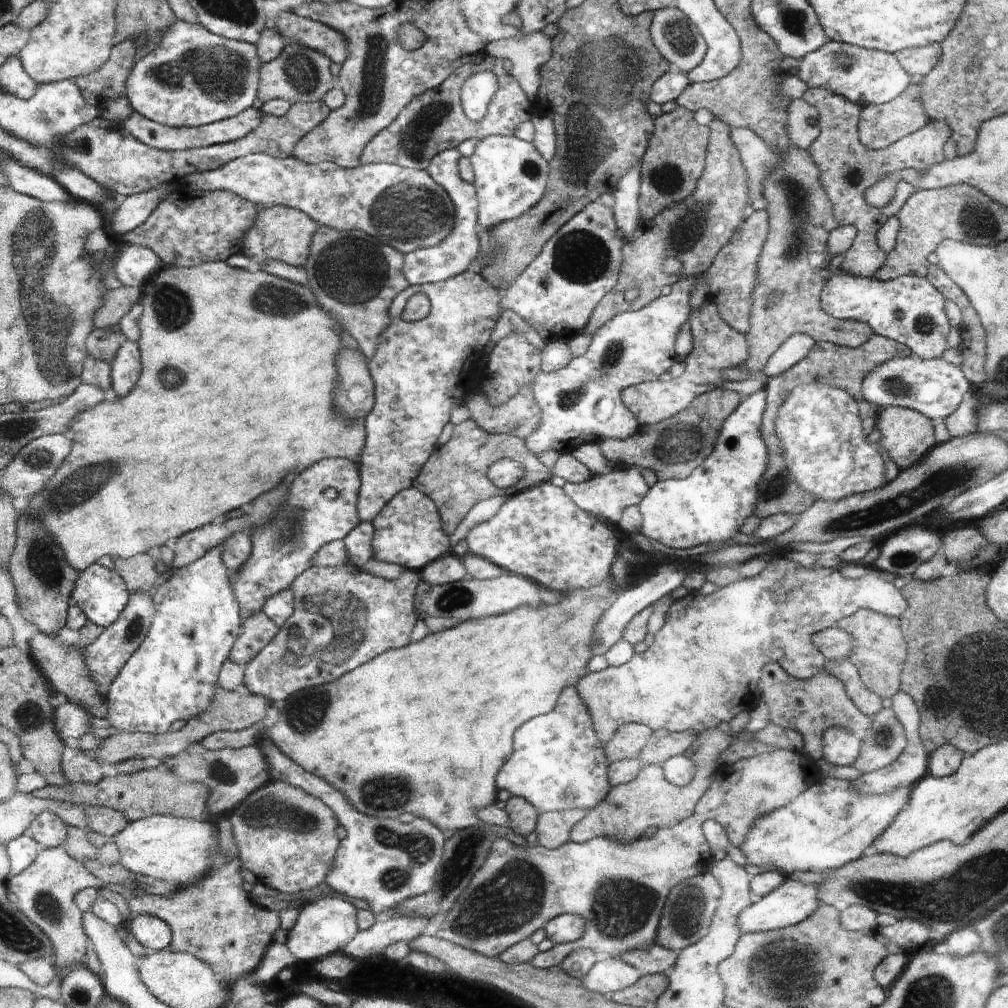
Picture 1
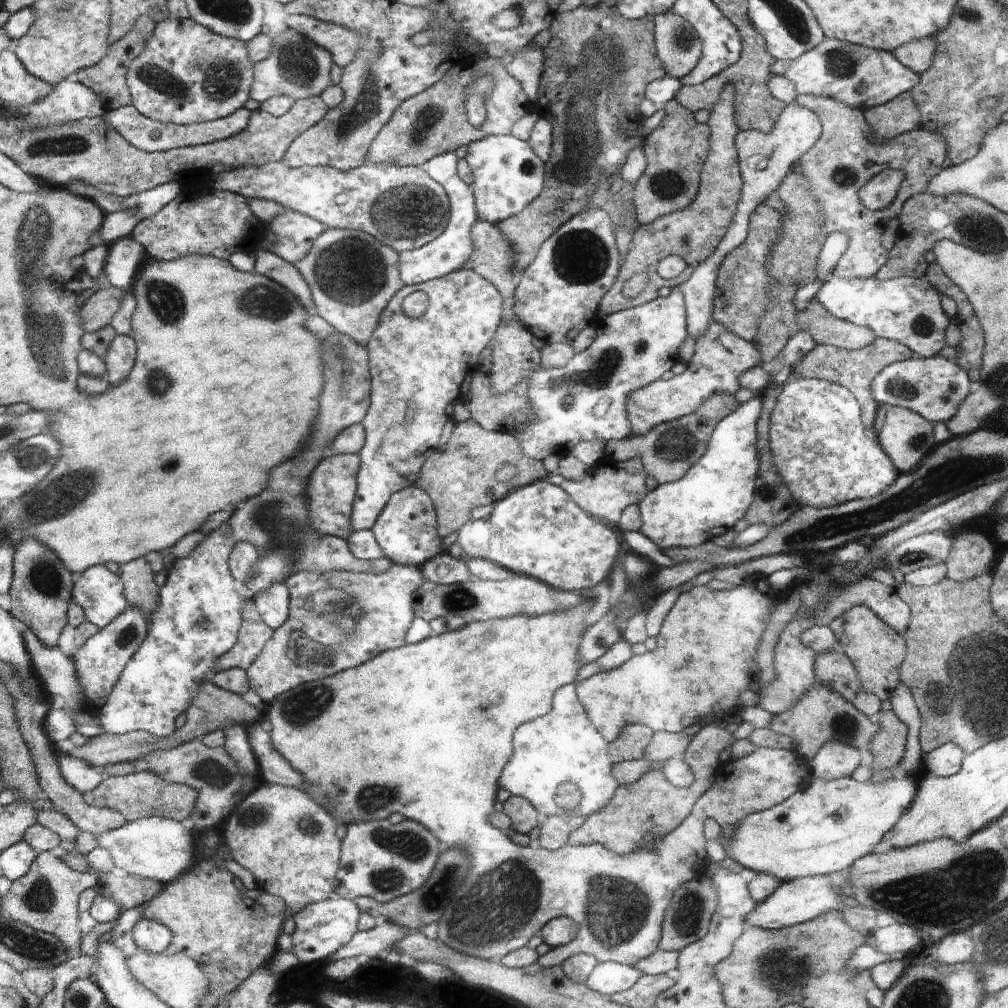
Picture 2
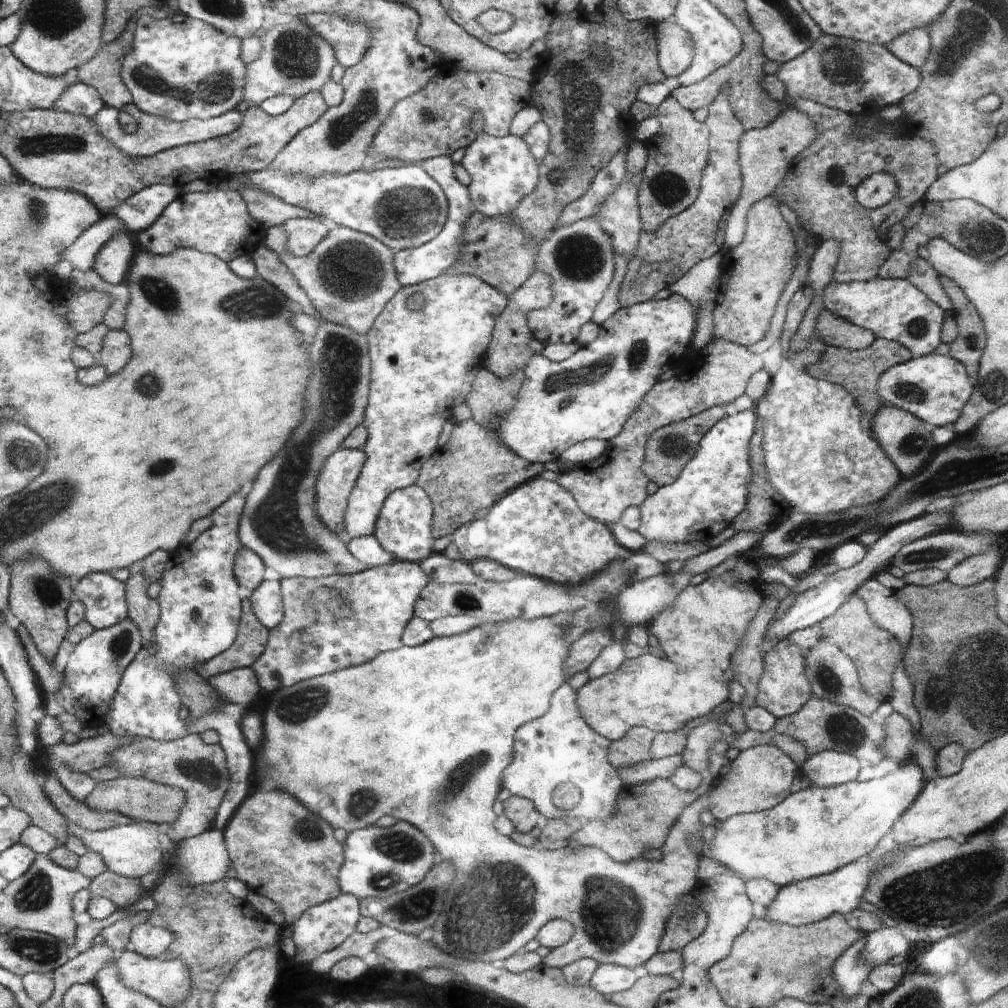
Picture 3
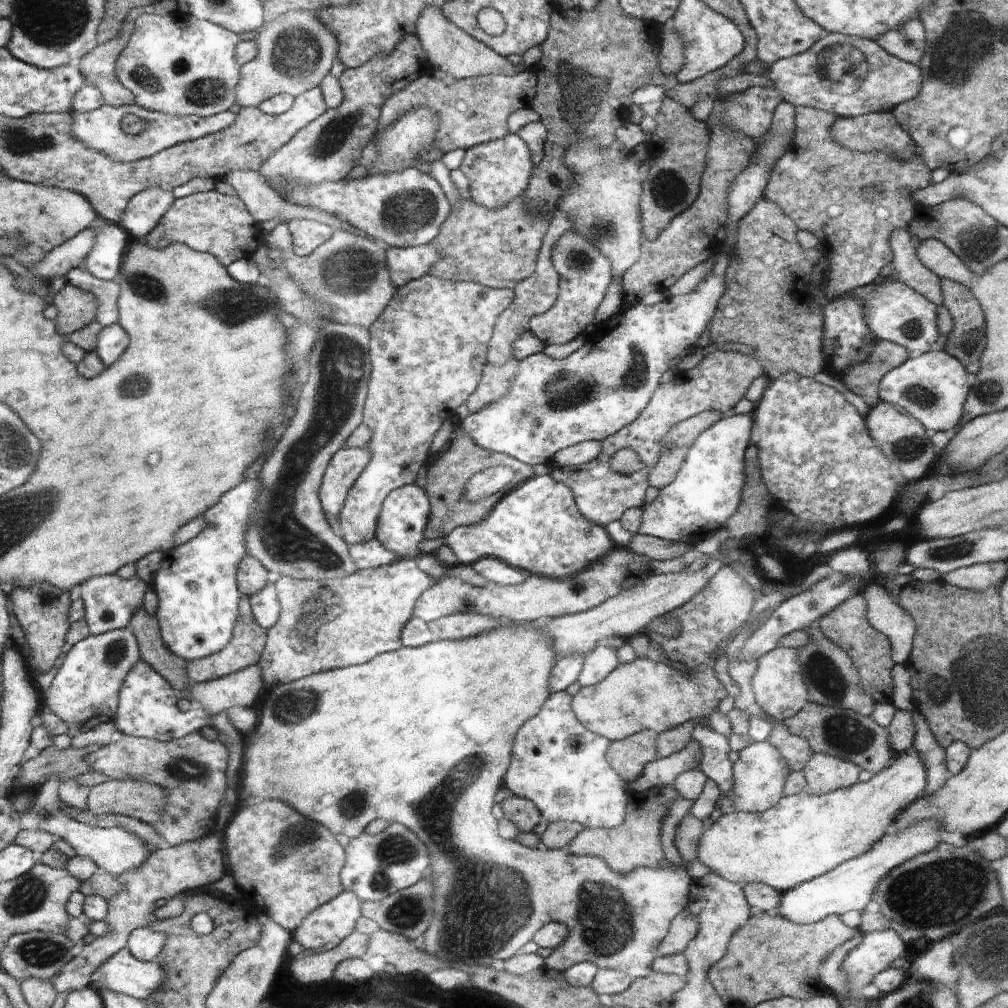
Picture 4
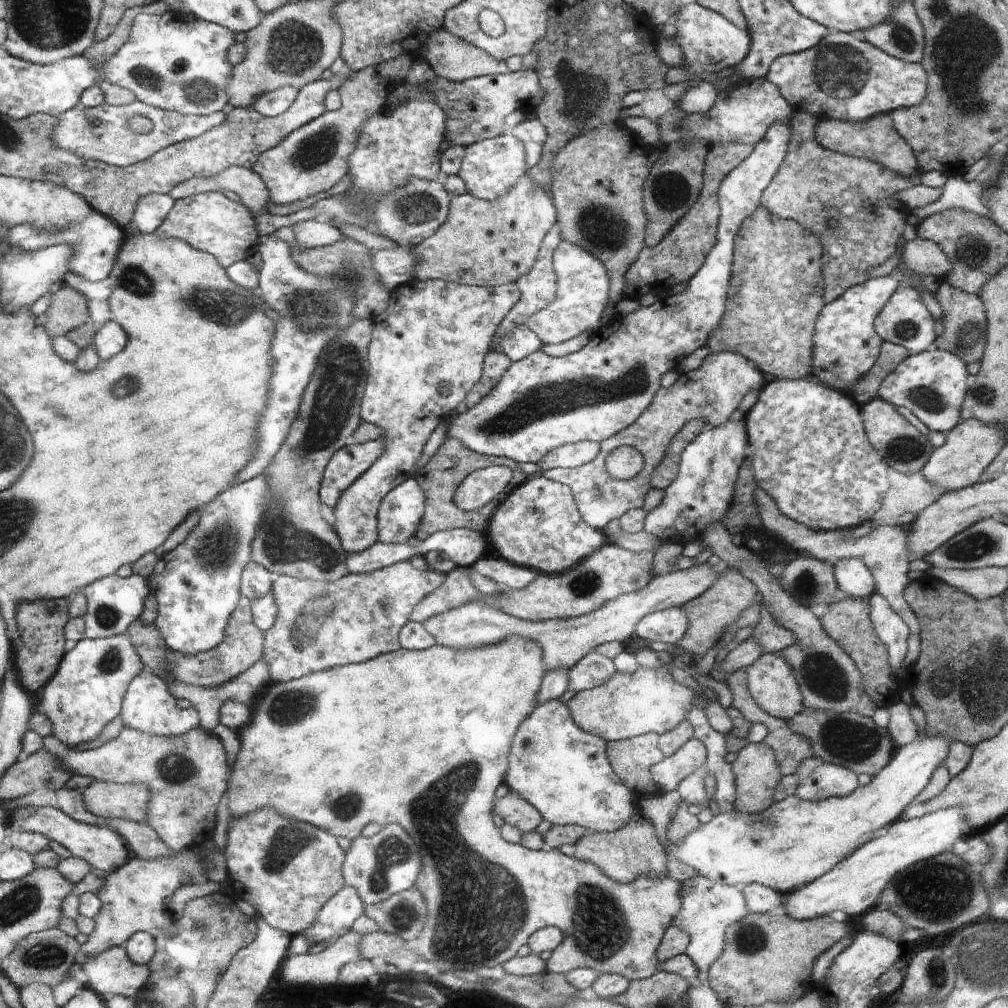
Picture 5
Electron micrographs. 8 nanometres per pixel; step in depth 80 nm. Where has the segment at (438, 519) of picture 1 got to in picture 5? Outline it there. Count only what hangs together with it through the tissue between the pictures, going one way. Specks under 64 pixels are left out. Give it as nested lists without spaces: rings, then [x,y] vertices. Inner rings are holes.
[[[412,477],[390,490],[377,512],[379,541],[397,545],[415,536],[425,513],[425,498],[419,483]]]

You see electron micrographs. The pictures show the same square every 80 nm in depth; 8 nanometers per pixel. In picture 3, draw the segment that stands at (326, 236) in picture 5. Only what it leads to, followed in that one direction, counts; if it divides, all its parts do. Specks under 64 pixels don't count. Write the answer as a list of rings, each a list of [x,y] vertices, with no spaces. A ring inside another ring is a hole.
[[[296,217],[282,224],[287,234],[287,249],[294,256],[306,256],[328,234],[331,227],[316,218]]]

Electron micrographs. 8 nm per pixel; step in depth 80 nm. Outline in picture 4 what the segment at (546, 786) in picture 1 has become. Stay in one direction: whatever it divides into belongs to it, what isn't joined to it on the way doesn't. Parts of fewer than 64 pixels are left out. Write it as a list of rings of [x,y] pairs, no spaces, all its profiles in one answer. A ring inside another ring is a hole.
[[[566,689],[552,693],[552,700],[520,730],[520,738],[516,738],[516,762],[512,762],[508,778],[504,778],[504,786],[510,794],[535,803],[548,822],[564,820],[566,806],[568,822],[580,822],[588,829],[609,829],[624,820],[630,788],[608,762],[611,740],[589,731],[579,721],[572,700]]]

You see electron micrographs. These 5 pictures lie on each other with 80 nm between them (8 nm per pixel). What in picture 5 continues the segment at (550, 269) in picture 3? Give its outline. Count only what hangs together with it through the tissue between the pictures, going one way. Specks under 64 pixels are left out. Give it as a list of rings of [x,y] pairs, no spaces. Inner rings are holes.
[[[562,239],[553,254],[553,267],[557,274],[556,298],[546,308],[535,312],[525,324],[539,335],[544,345],[557,345],[579,334],[598,330],[603,325],[604,307],[610,300],[611,279],[607,267],[583,246]]]

